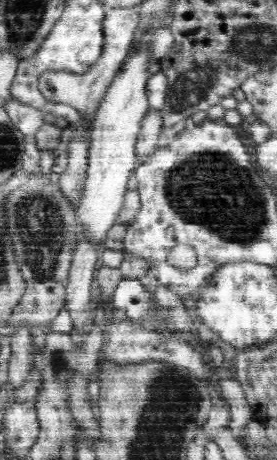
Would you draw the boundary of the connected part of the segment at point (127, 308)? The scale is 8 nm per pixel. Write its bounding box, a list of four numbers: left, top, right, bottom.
[113,279,155,318]

